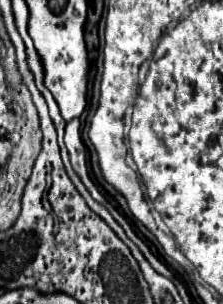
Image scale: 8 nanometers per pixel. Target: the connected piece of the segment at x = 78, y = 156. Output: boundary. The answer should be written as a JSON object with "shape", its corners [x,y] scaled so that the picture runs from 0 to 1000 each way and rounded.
{"shape":[[[354,388],[300,401],[300,421],[291,421],[291,480],[309,493],[309,520],[318,520],[327,559],[345,566],[345,579],[363,586],[363,599],[381,605],[381,618],[399,625],[399,638],[417,645],[417,658],[444,664],[444,671],[462,671],[498,697],[498,711],[507,711],[507,671],[471,651],[471,638],[453,632],[453,618],[426,605],[426,592],[399,572],[399,553],[390,553],[390,493],[381,493],[381,474],[363,461]]]}

